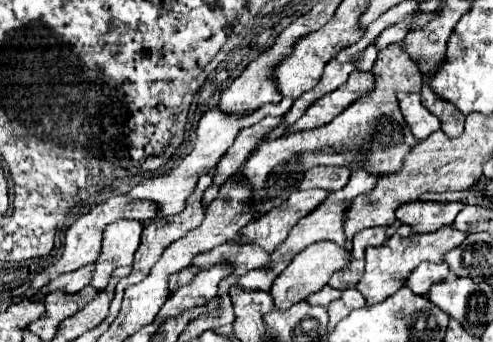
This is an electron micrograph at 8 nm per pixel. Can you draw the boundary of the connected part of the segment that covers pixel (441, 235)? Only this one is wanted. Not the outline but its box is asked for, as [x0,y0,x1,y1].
[356,226,466,304]

